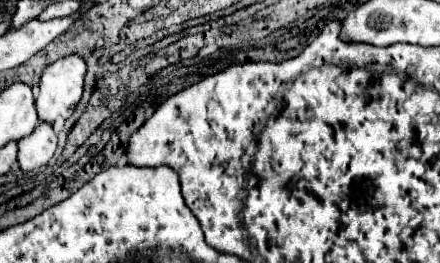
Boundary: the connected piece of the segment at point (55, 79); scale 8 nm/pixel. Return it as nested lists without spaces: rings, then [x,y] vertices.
[[[78,55],[58,59],[44,69],[40,79],[40,93],[36,97],[38,117],[46,123],[54,123],[58,117],[68,119],[80,97],[86,75],[86,63]]]

